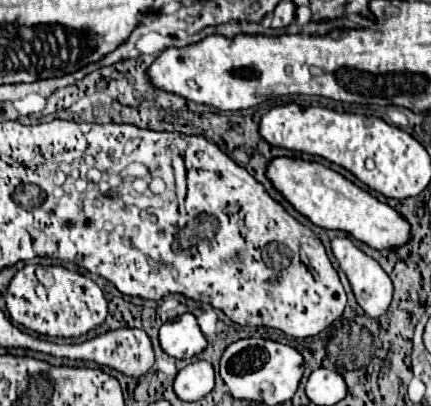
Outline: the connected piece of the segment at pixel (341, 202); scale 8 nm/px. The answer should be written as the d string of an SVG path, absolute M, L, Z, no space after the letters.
M278 157L270 161L266 175L272 185L294 205L294 209L318 227L346 231L374 249L392 249L408 241L410 225L402 215L322 163Z

